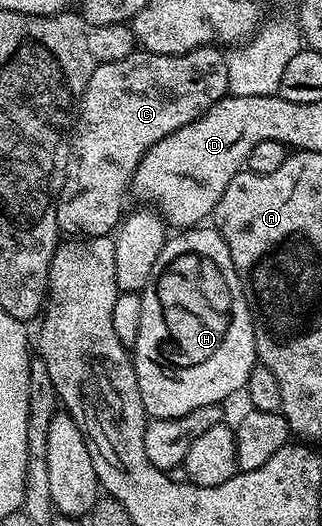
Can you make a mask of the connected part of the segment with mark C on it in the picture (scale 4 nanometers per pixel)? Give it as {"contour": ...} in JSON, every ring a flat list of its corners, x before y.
{"contour":[[213,45,197,47,194,51,188,51,185,55,156,55,144,49,137,49,134,50,133,54,123,57,119,61,111,61,110,63,99,65,99,69,95,69,95,73,91,73,91,81,87,81,87,89,81,95,81,105,78,107,75,116,69,141,69,164,65,170,65,180,61,186,61,191,57,195,57,226,66,236,88,237,90,235,109,235,120,224,123,218,123,212,126,210,125,191,127,195,133,181,135,169,139,165,139,161,151,149,151,145,163,141,163,137,175,133,175,129,183,129,183,125,195,121,204,111,211,109,213,103,217,103,229,94,225,55,217,51,220,50]]}

